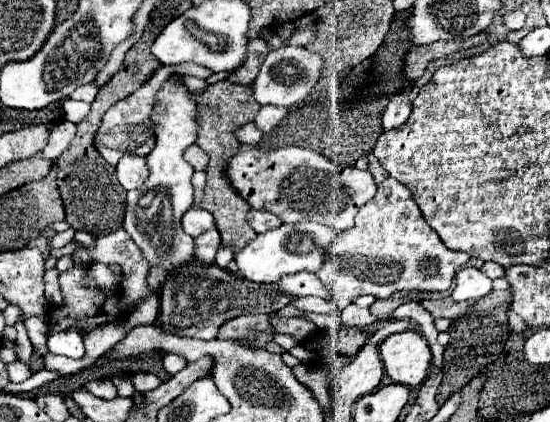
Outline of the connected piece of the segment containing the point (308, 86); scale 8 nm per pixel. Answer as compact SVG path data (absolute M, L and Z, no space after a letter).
M282 46L266 56L252 88L254 98L260 106L292 106L310 96L320 80L320 72L324 68L324 60L320 54L314 54L302 46Z

